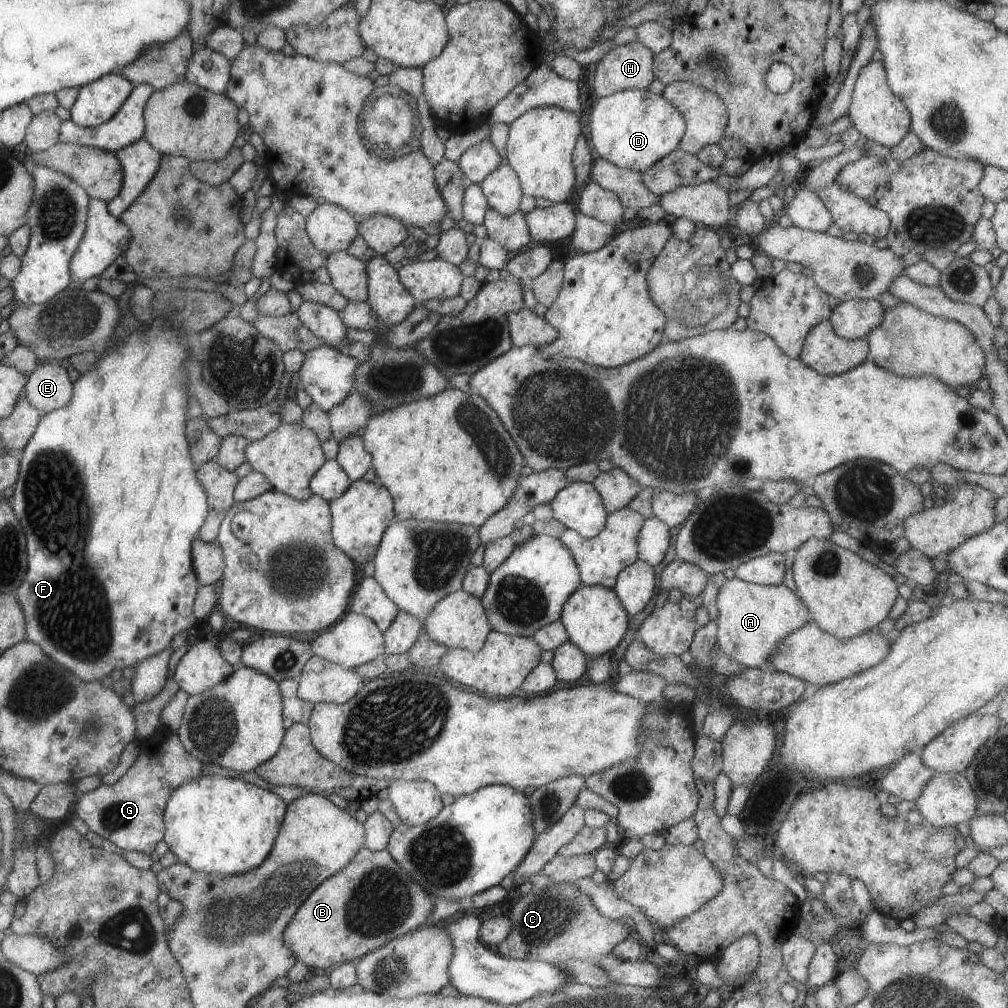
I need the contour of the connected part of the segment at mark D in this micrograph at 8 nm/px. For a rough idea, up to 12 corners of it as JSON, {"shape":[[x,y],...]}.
{"shape":[[647,89],[598,97],[593,154],[638,172],[677,148],[679,109]]}

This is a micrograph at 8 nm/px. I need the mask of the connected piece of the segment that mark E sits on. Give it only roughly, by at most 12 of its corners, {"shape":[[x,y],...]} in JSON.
{"shape":[[58,360],[26,378],[27,402],[41,416],[65,406],[72,383]]}

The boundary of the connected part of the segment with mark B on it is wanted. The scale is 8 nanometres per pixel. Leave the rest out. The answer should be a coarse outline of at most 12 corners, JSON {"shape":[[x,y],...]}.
{"shape":[[361,847],[283,931],[313,972],[423,926],[430,894]]}

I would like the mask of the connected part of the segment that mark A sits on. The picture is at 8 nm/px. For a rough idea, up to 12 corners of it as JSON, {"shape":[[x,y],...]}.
{"shape":[[725,579],[717,650],[773,671],[778,642],[811,620],[782,583]]}

